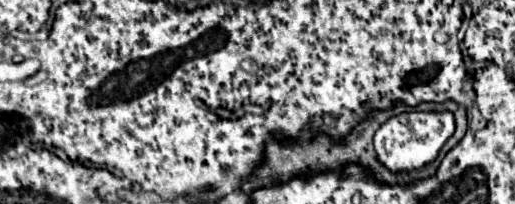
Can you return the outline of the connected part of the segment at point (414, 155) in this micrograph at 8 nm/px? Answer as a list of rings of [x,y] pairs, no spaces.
[[[405,112],[387,120],[375,134],[377,158],[391,170],[413,170],[429,164],[437,158],[445,140],[453,134],[453,114],[451,112]]]

